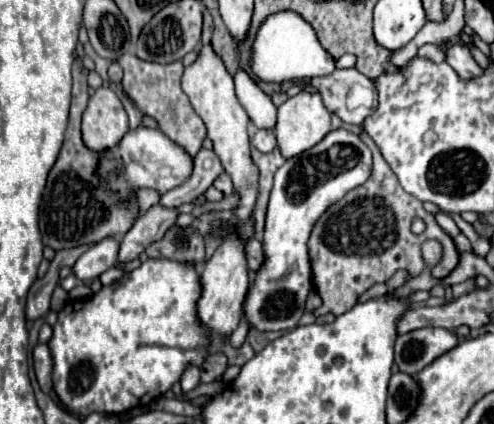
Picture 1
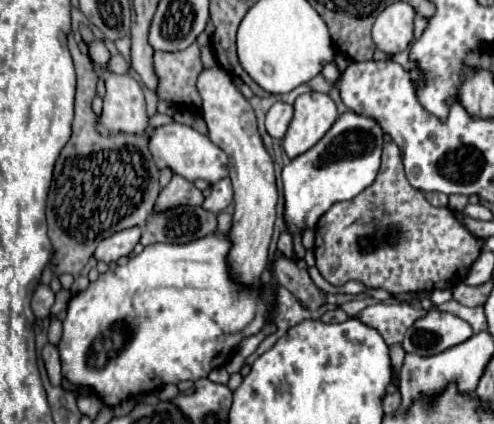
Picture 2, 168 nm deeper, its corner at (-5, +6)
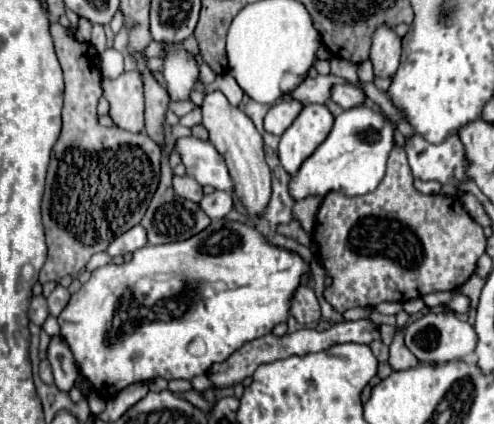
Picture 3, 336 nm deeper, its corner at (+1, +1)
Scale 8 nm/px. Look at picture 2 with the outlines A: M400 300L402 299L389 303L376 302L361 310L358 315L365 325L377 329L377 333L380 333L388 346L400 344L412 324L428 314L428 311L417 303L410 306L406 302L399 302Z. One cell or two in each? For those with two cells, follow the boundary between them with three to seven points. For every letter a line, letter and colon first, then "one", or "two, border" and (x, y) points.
A: one

